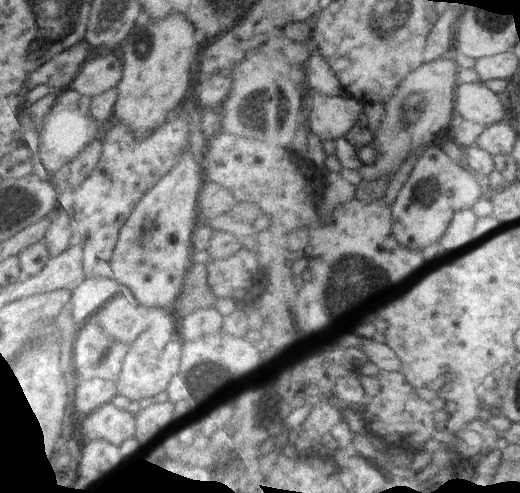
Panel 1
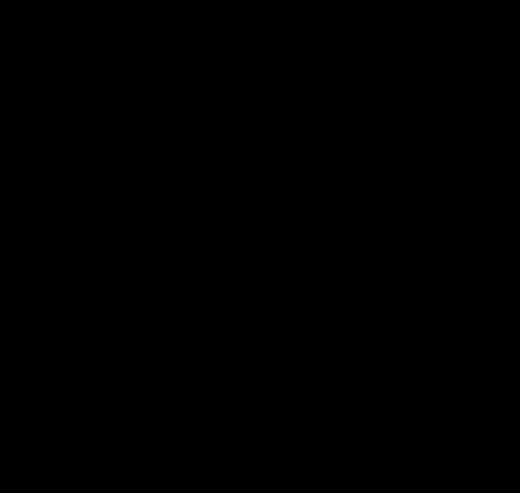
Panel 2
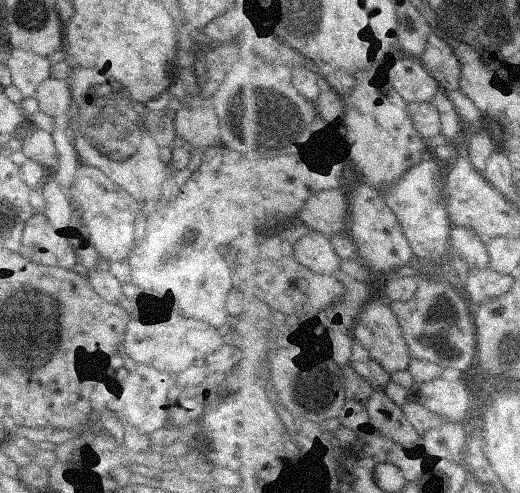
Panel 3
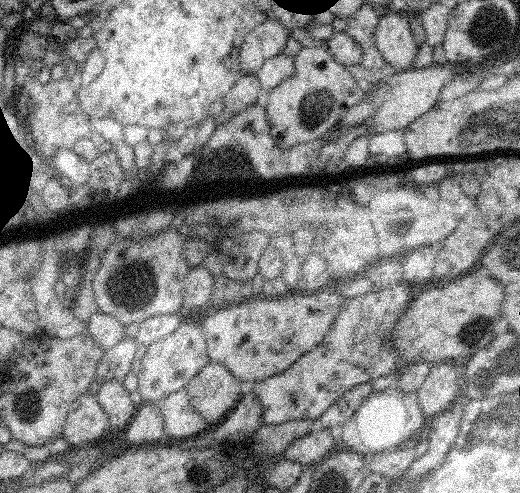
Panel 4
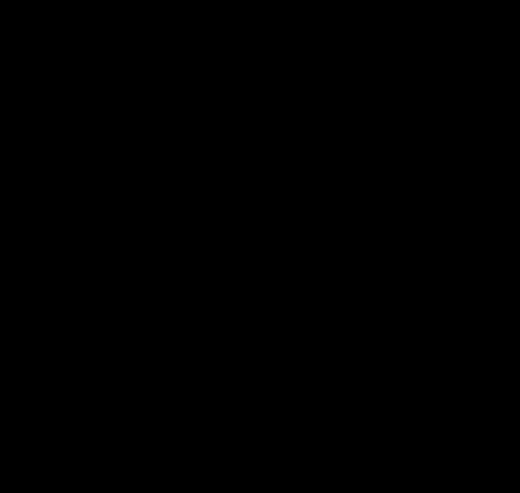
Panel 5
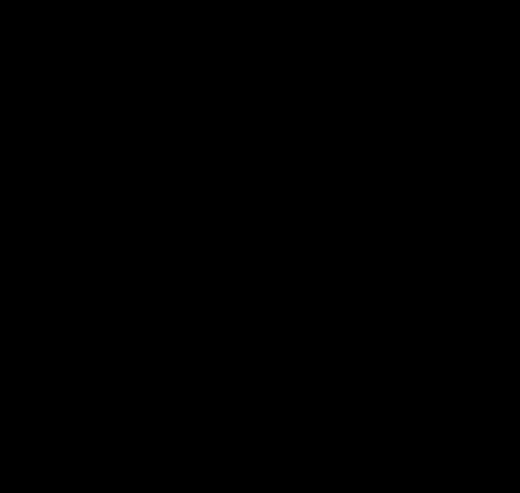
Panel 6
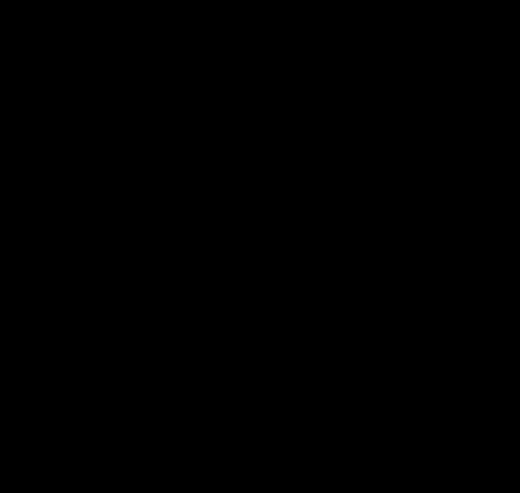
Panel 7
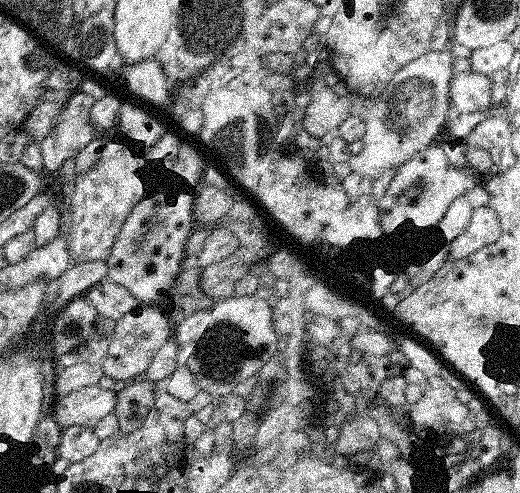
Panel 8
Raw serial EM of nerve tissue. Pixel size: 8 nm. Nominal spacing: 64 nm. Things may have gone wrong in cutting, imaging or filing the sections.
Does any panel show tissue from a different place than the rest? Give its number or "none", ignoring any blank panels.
none

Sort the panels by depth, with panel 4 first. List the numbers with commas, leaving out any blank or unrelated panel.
4, 1, 8, 3

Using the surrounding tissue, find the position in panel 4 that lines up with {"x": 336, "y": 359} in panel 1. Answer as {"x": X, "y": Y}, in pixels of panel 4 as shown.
{"x": 107, "y": 184}

